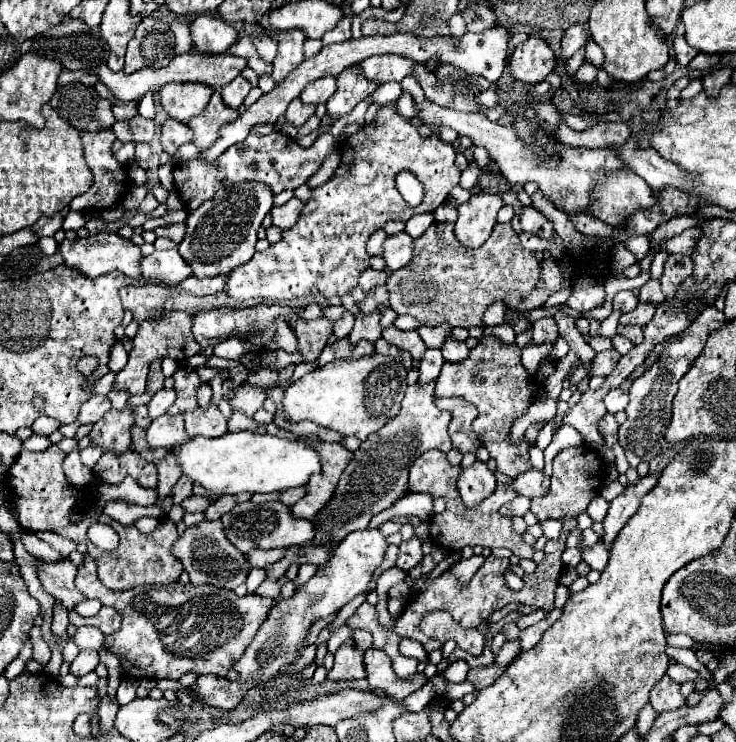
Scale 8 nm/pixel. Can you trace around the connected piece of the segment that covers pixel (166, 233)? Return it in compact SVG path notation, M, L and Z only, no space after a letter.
M172 223L172 225L164 225L164 227L154 229L154 233L156 233L158 237L168 237L168 239L172 239L174 243L180 243L180 241L184 239L186 225L184 225L184 223Z

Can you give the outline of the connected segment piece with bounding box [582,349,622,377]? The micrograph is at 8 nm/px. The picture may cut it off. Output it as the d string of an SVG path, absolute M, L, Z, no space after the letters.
M608 349L608 351L598 353L598 355L592 359L590 365L584 365L584 363L582 363L582 367L588 369L588 377L594 377L594 375L608 377L608 375L614 371L614 367L616 367L616 363L618 363L620 357L622 357L622 355L618 355L618 351Z

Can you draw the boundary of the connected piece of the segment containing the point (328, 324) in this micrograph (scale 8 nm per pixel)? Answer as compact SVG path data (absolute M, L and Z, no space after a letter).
M320 317L316 321L304 321L298 319L298 323L294 323L294 333L298 339L298 351L304 357L306 363L316 361L316 357L320 355L320 351L324 349L328 337L332 335L332 321L328 321L326 317Z

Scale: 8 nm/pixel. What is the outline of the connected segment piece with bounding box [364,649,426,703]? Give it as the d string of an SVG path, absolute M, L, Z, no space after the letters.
M368 649L364 655L366 679L372 689L382 689L394 703L400 703L406 695L420 689L426 683L426 675L420 673L420 681L400 679L390 663L390 657L380 649Z

